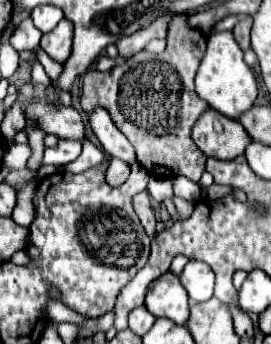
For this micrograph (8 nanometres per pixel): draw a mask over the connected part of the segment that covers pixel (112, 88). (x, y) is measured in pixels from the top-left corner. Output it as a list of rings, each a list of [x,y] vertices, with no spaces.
[[[175,16],[169,26],[169,44],[167,50],[161,56],[139,52],[127,62],[115,66],[109,72],[89,70],[83,76],[83,92],[81,92],[81,108],[83,112],[91,114],[95,108],[105,108],[111,114],[111,120],[115,126],[127,136],[131,146],[137,152],[137,162],[145,166],[153,174],[165,174],[165,176],[187,176],[193,182],[199,182],[201,174],[205,172],[205,154],[195,146],[191,140],[191,128],[199,120],[199,116],[209,110],[209,104],[201,100],[195,94],[193,78],[199,68],[199,62],[205,54],[207,38],[203,32],[191,28],[185,24],[185,16]]]

